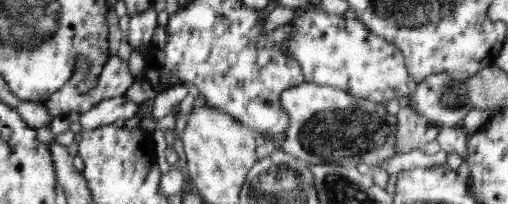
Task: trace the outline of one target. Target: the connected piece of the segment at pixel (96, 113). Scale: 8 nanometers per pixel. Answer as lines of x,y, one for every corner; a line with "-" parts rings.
126,96
104,99
96,104
91,110
80,114
81,127
93,129
110,124
120,124
123,121
137,115
139,107

